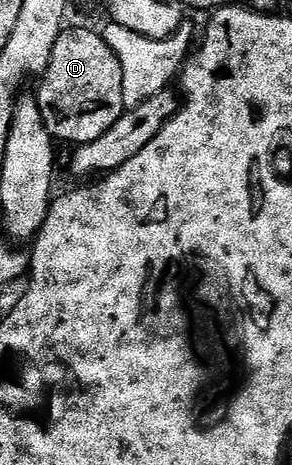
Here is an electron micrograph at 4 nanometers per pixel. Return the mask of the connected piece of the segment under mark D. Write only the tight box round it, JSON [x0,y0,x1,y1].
[36,27,124,145]

